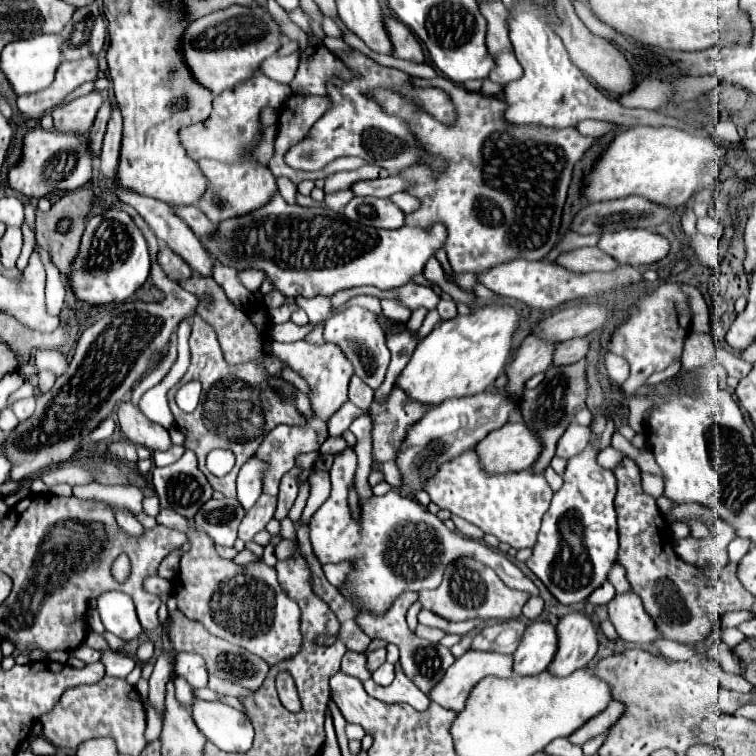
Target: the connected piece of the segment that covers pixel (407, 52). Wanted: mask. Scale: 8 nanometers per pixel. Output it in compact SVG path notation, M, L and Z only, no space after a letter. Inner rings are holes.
M385 17L383 23L393 45L393 51L391 51L393 57L409 59L409 61L423 61L423 49L407 25L399 23L393 17Z

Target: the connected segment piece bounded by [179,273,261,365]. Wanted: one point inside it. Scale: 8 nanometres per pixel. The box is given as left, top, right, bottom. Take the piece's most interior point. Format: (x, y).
(240, 342)

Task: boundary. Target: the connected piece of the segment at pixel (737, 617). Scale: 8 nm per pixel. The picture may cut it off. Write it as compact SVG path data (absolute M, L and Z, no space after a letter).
M731 611L731 613L723 613L721 615L721 623L741 623L747 619L753 619L755 615L749 611Z

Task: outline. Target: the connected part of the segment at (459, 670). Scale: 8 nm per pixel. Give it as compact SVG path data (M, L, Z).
M471 649L447 669L445 677L429 693L431 701L445 709L461 711L471 689L487 675L511 677L513 675L513 655L503 655L495 651Z

